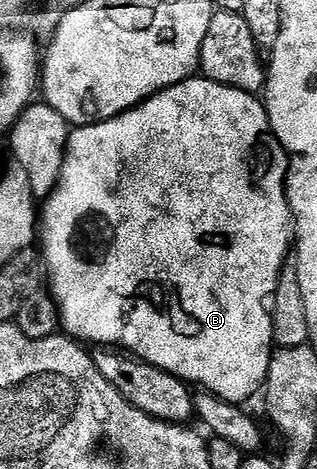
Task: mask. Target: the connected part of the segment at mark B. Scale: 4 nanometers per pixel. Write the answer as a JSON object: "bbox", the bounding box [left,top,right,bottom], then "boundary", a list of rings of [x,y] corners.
{"bbox":[38,78,294,406],"boundary":[[[193,78],[154,94],[137,108],[126,110],[114,118],[81,128],[73,127],[68,133],[68,148],[64,152],[60,179],[43,201],[38,216],[38,244],[42,249],[46,284],[60,312],[61,329],[71,339],[85,345],[100,344],[96,346],[123,350],[145,364],[178,377],[189,386],[197,384],[197,389],[211,392],[218,399],[237,406],[265,387],[270,349],[273,347],[272,314],[266,305],[282,279],[280,271],[284,268],[284,259],[287,256],[289,259],[290,241],[294,236],[294,221],[288,209],[286,168],[276,157],[278,141],[272,132],[267,107],[256,100],[259,99],[251,92],[234,90],[213,80]]]}

